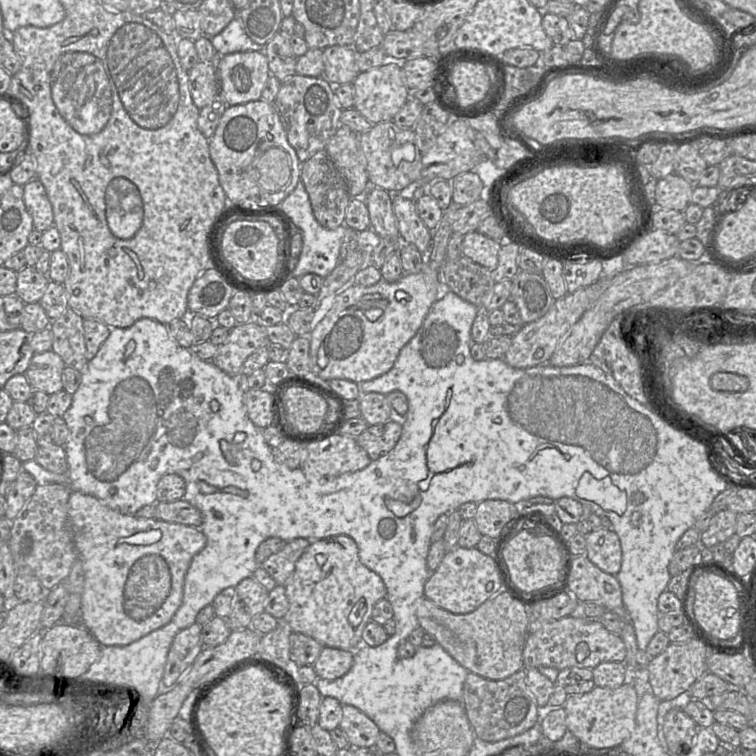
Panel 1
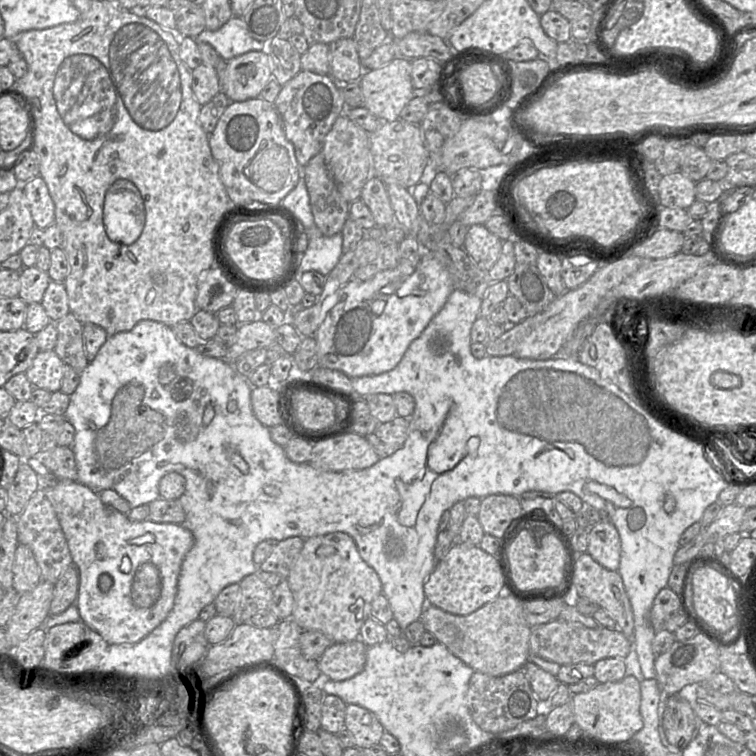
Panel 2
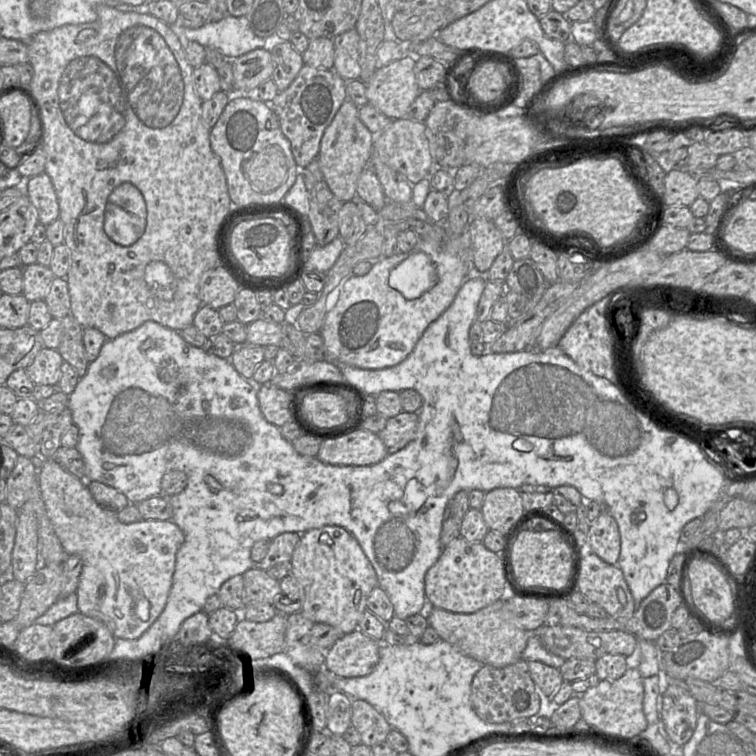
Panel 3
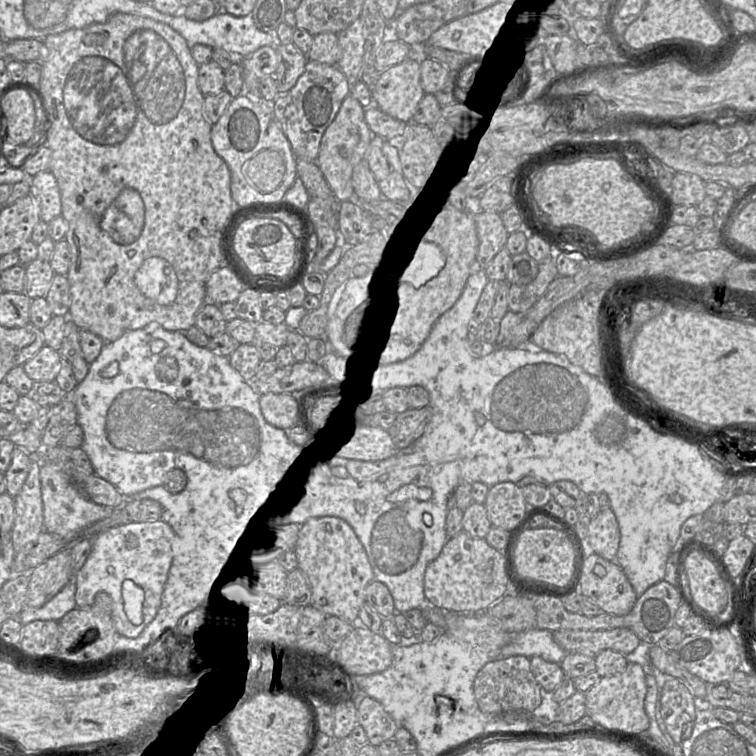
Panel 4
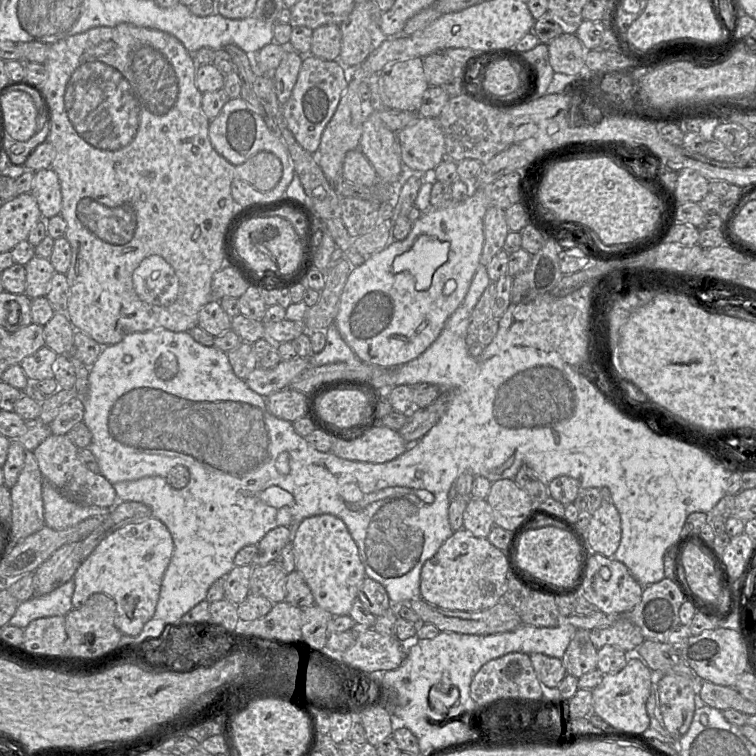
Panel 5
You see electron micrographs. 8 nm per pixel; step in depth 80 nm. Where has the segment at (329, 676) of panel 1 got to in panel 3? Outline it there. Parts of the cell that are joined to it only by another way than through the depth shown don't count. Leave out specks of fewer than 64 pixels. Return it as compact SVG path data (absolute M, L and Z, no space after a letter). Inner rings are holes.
M359 629L342 635L325 653L324 669L333 676L370 674L379 661L380 642Z

